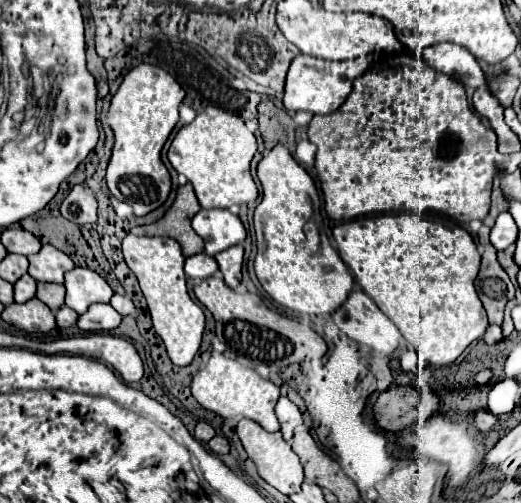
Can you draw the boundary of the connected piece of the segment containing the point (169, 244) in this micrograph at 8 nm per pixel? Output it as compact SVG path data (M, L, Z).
M127 234L123 238L123 256L127 266L139 280L139 286L149 306L153 328L163 338L171 362L177 366L189 366L201 346L205 314L187 292L187 280L183 272L185 256L181 254L179 242L175 242L173 238L149 238Z

